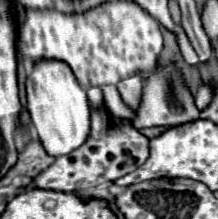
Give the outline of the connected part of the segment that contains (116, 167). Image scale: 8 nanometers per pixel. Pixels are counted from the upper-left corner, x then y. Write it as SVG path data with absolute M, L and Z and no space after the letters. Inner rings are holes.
M91 110L91 134L87 142L79 150L73 150L63 158L55 158L47 170L33 178L31 188L55 192L73 192L79 188L85 191L86 197L99 194L99 186L100 190L103 186L109 191L113 180L133 172L147 160L147 142L149 140L137 132L129 120L115 118L107 110Z

